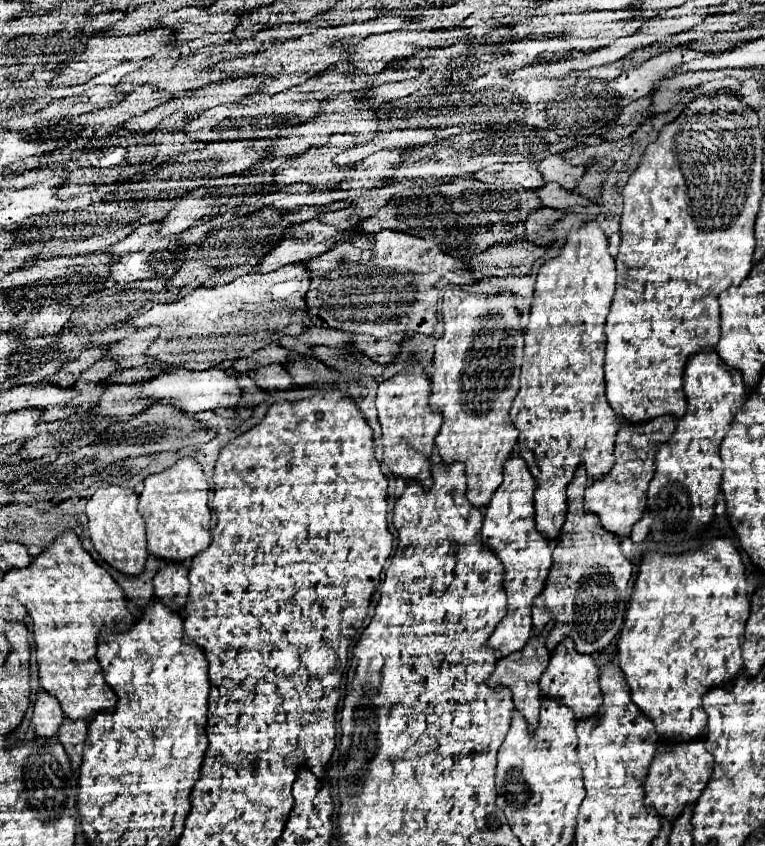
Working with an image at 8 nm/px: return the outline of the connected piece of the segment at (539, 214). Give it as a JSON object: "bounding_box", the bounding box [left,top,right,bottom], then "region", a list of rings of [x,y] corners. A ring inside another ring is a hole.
{"bounding_box":[524,207,564,243],"region":[[[548,207],[534,209],[526,219],[526,233],[524,233],[526,239],[532,243],[546,243],[546,233],[550,225],[558,221],[562,215],[564,215],[562,211],[554,211]]]}

